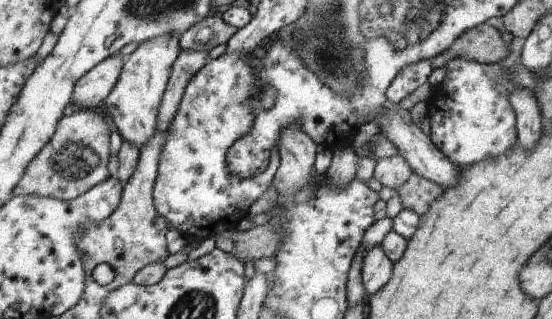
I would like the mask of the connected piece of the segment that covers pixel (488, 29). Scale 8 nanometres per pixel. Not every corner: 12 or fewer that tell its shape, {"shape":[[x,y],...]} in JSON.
{"shape":[[492,24],[463,32],[450,49],[433,58],[434,68],[454,59],[496,63],[510,43]]}

